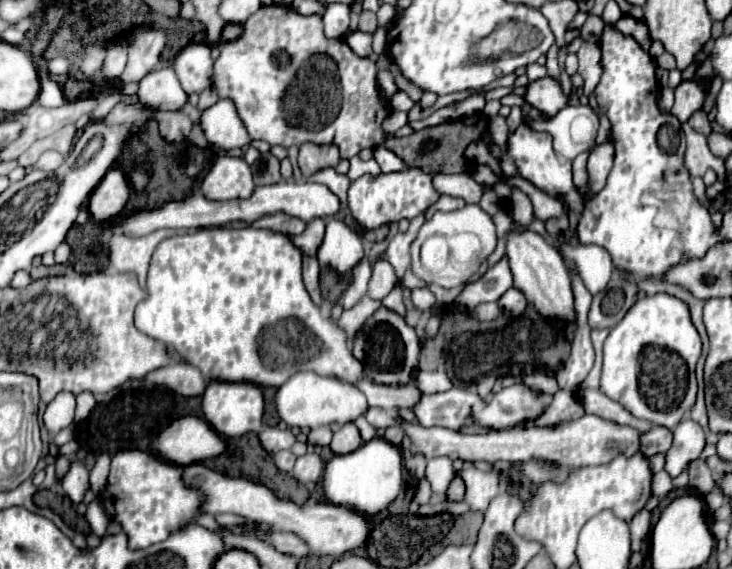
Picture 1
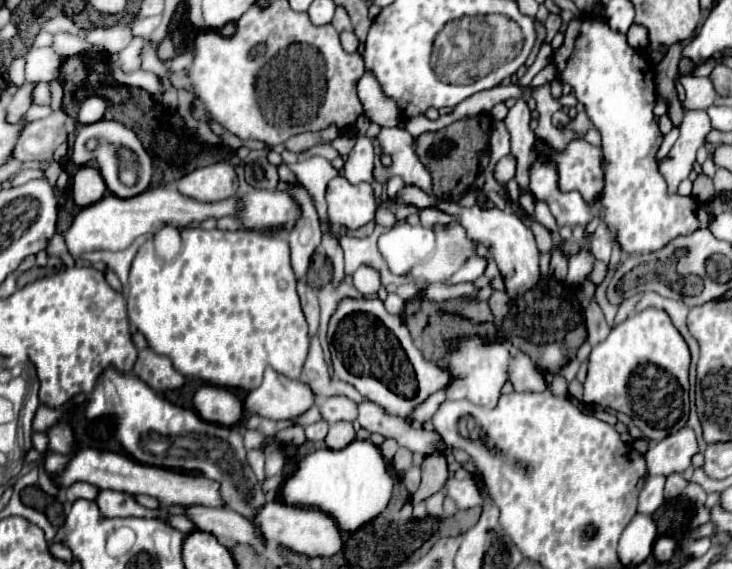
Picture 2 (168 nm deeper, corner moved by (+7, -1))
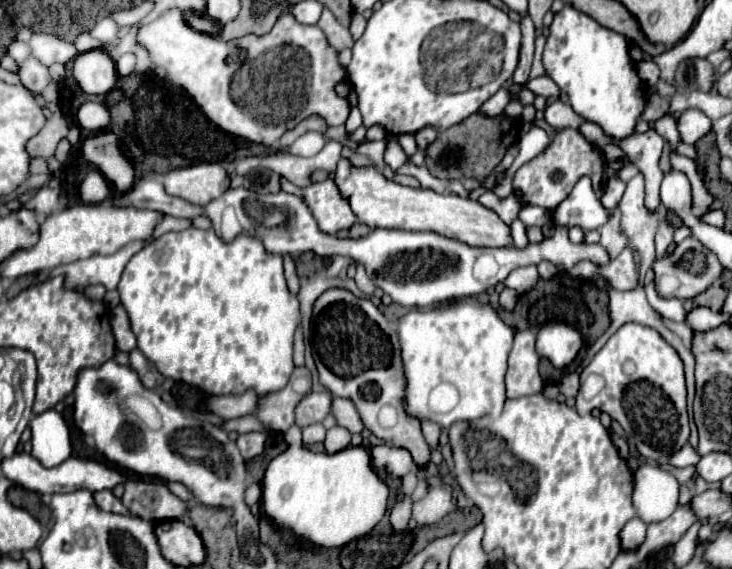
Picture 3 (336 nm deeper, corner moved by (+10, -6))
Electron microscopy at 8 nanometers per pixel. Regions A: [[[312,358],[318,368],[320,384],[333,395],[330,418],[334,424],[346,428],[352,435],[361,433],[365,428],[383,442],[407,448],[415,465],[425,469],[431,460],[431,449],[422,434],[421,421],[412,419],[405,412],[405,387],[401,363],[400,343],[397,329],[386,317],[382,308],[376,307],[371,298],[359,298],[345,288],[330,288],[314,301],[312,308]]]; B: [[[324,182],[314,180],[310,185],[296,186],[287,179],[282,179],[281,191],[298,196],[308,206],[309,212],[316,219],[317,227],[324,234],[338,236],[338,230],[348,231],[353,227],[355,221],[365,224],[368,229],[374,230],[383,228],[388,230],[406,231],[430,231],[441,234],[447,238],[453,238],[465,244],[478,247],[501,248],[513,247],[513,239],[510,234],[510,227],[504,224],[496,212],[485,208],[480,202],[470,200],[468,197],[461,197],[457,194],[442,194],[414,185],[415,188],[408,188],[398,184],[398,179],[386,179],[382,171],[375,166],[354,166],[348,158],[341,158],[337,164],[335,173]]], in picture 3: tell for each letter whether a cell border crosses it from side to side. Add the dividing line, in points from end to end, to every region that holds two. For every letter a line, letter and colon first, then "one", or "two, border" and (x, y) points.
A: two, border (333, 397), (347, 397), (355, 408), (364, 428)
B: two, border (331, 176), (336, 190), (347, 201), (352, 214), (357, 220)

